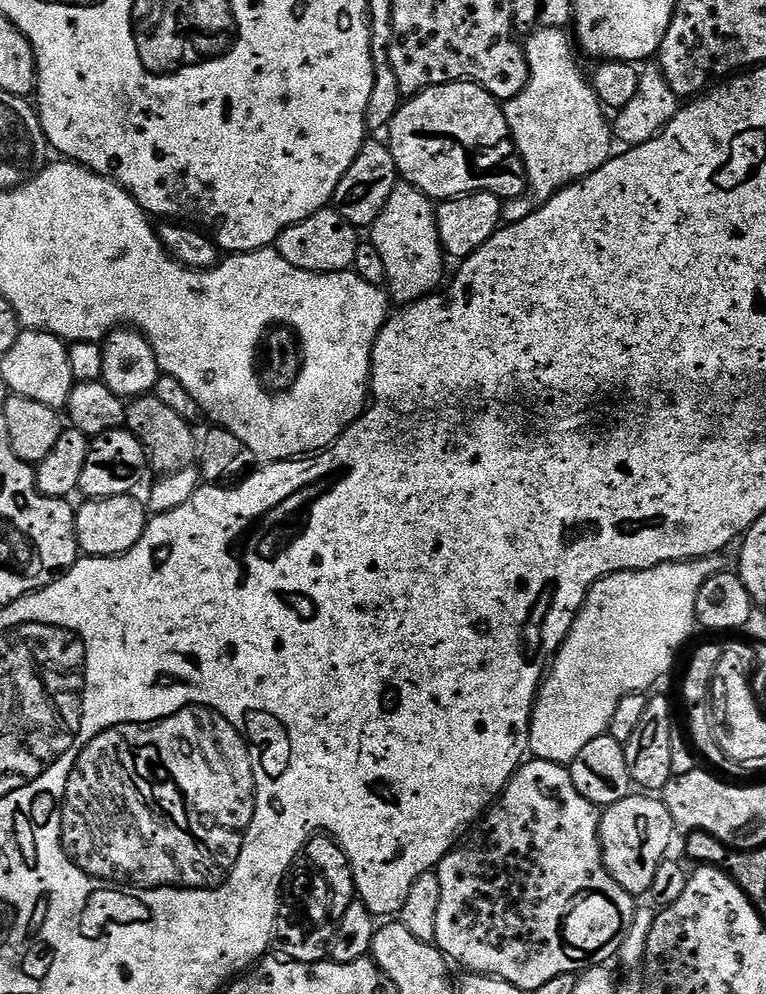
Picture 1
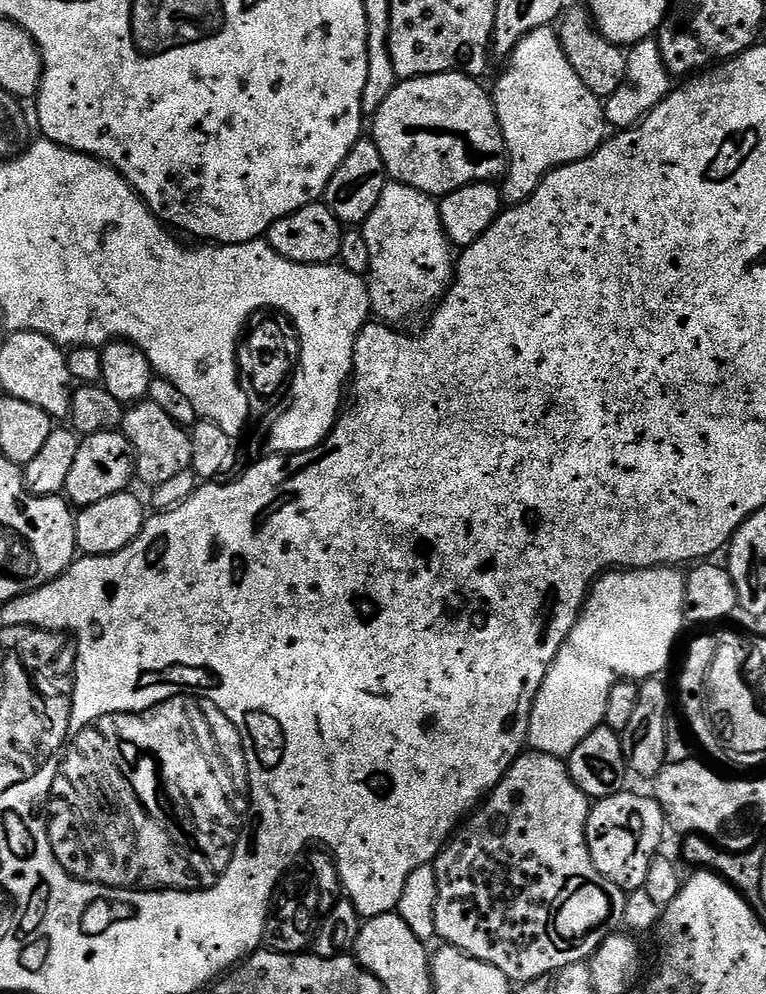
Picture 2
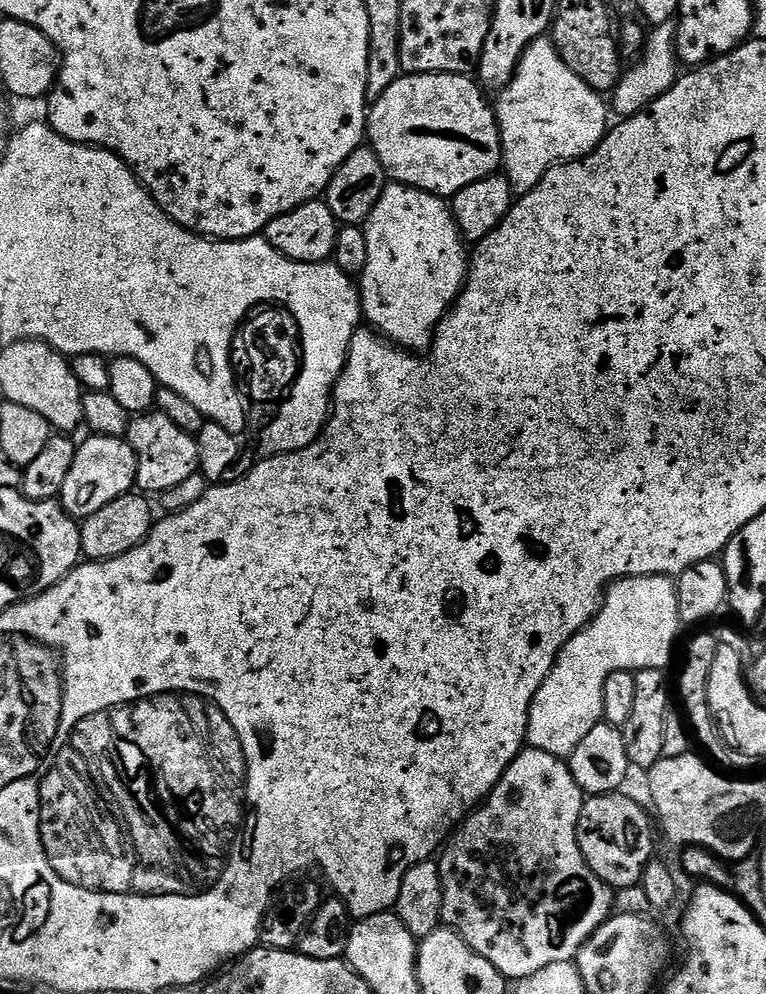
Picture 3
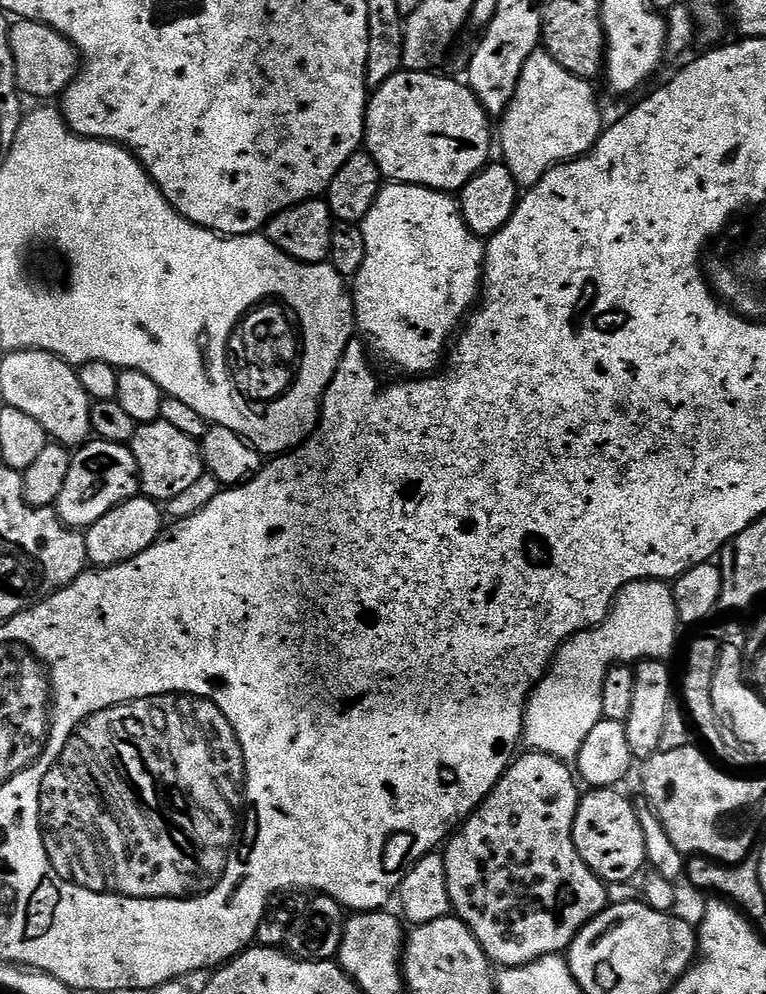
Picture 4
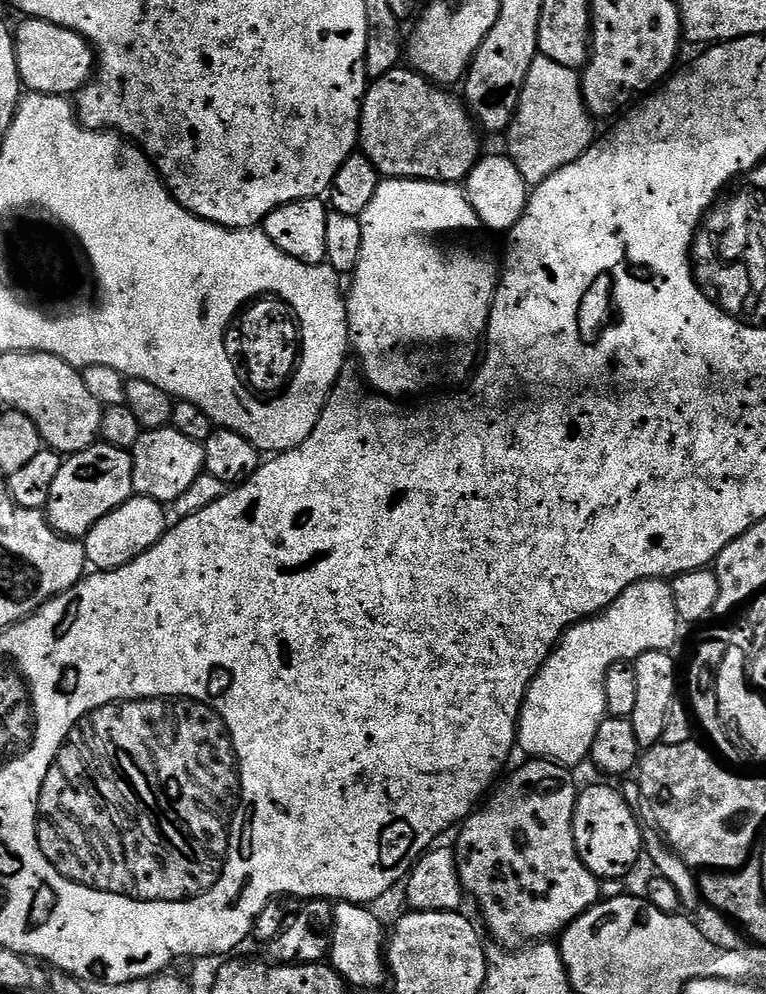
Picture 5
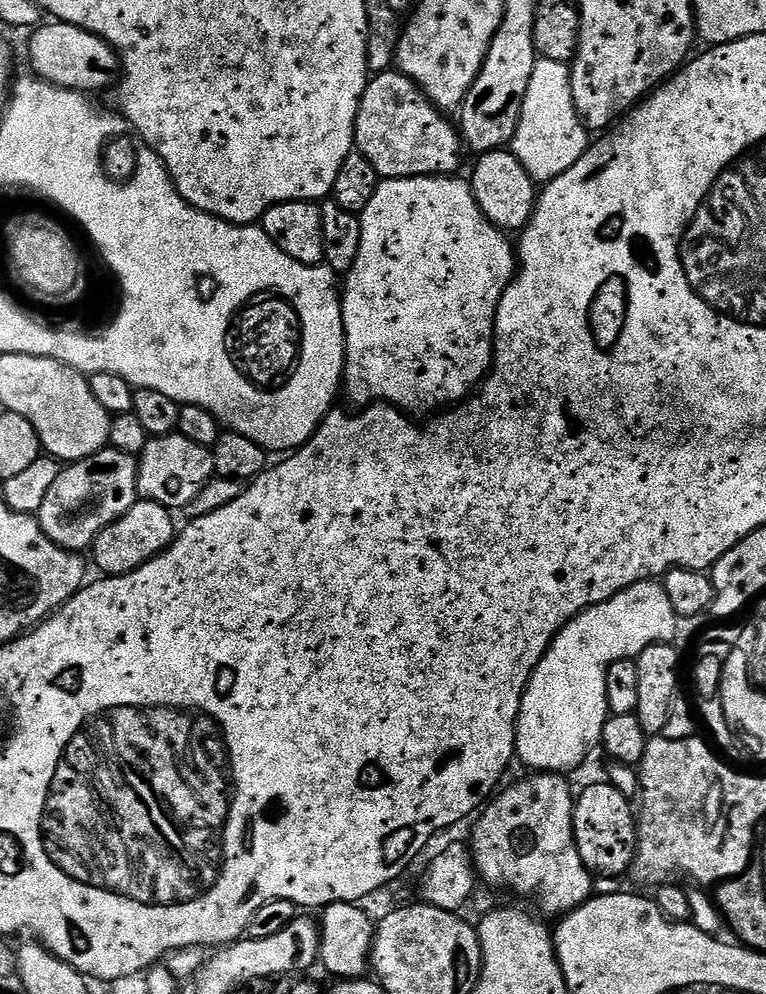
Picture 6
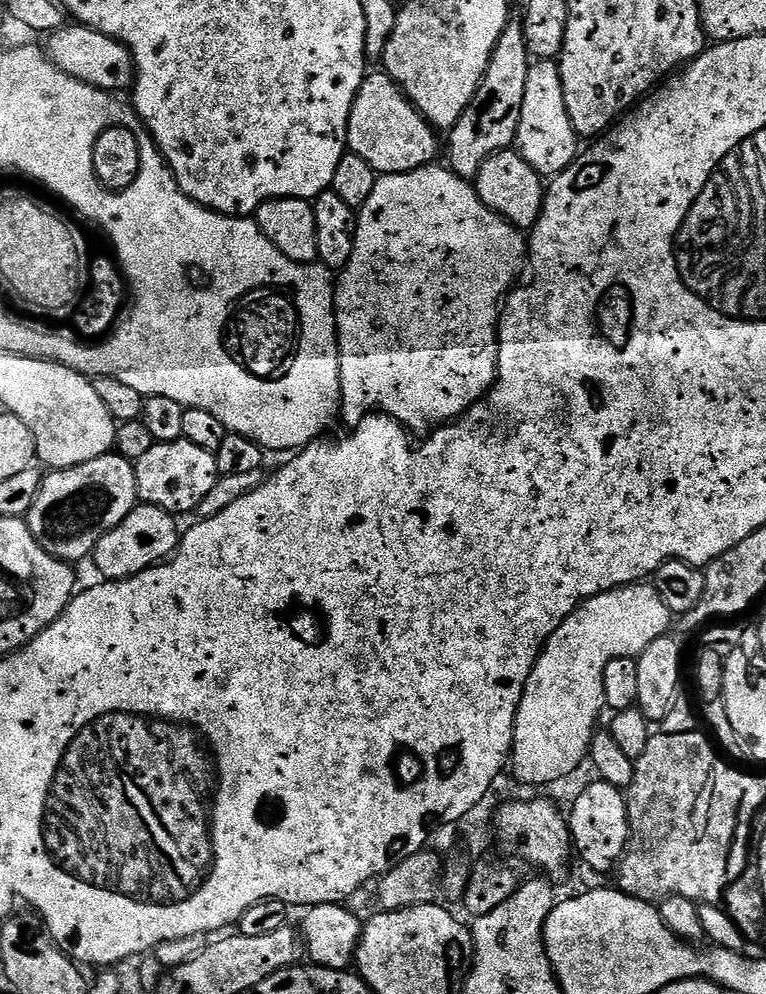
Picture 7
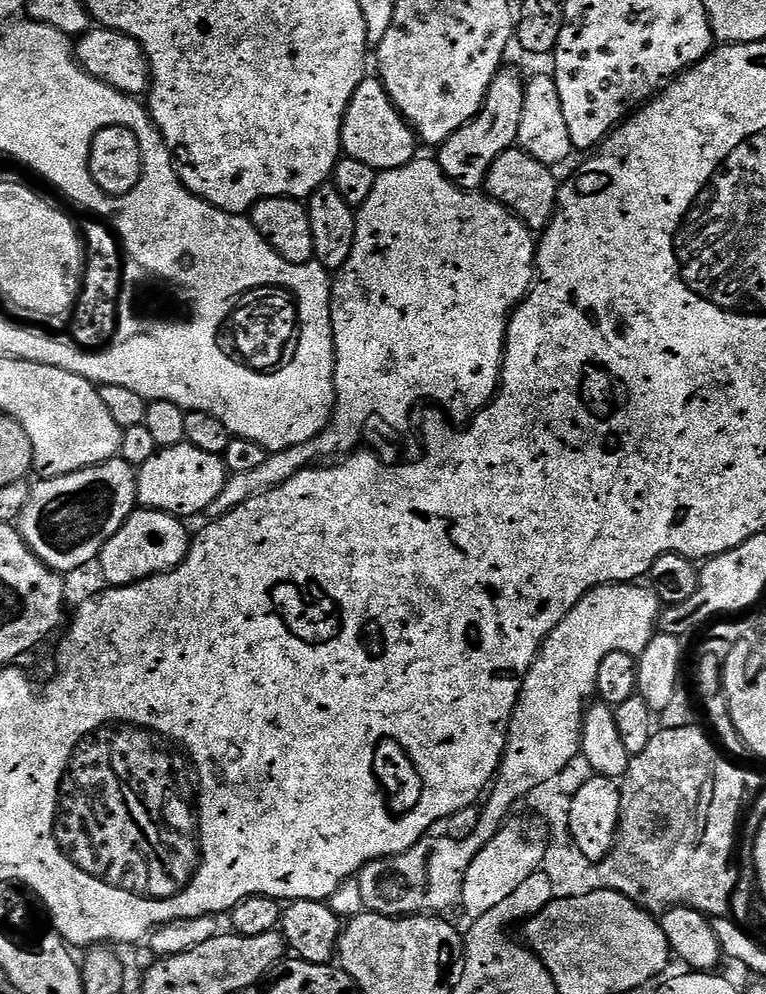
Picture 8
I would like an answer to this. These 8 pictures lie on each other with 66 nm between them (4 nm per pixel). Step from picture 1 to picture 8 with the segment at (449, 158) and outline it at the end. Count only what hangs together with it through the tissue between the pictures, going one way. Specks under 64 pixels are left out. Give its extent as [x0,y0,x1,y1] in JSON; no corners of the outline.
[340,78,418,173]

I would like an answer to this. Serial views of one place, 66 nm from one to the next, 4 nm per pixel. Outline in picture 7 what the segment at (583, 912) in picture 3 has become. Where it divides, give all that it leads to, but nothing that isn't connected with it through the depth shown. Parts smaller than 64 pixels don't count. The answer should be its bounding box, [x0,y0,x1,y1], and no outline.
[494,798,574,872]

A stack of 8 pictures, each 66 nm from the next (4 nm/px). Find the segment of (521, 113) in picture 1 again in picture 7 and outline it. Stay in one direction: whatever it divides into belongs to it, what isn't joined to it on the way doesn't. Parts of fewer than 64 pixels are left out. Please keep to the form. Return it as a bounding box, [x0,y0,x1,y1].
[515,60,578,178]

